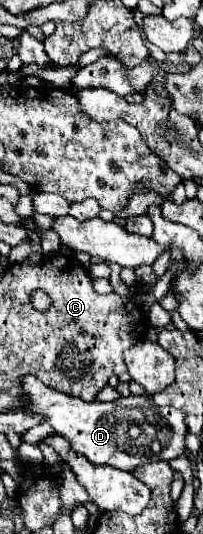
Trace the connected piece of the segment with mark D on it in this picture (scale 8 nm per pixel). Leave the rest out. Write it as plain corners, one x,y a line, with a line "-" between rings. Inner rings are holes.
35,376
23,378
23,390
31,400
25,410
43,414
55,428
55,434
67,438
75,452
83,454
97,466
113,466
125,472
133,472
147,462
167,462
185,454
187,424
183,410
155,406
151,396
131,394
113,402
83,402
81,398
71,398
63,392
51,390
-
121,440
127,444
121,444

